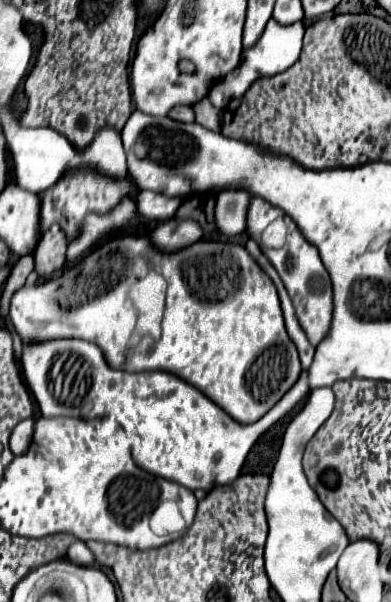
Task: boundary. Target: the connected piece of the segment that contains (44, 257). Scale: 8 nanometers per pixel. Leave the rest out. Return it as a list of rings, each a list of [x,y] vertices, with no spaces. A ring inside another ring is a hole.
[[[59,225],[50,227],[42,235],[42,241],[38,243],[38,249],[34,253],[36,273],[42,281],[62,273],[66,265],[66,247],[68,247],[68,239]]]

